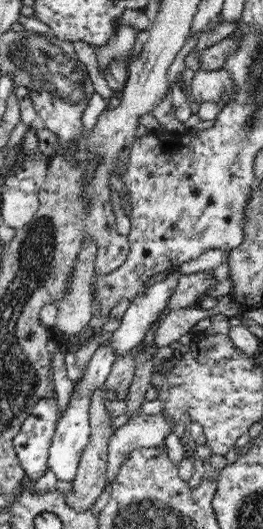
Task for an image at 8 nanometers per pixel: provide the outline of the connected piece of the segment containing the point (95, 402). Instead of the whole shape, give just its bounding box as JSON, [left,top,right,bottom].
[64,384,120,512]

